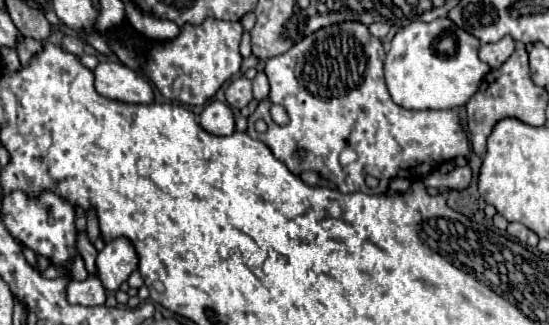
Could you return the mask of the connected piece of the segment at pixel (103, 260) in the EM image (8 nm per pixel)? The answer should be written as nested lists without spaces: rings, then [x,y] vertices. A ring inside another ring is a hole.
[[[118,237],[106,243],[106,247],[96,257],[98,279],[108,291],[116,291],[136,267],[138,255],[126,237]]]

